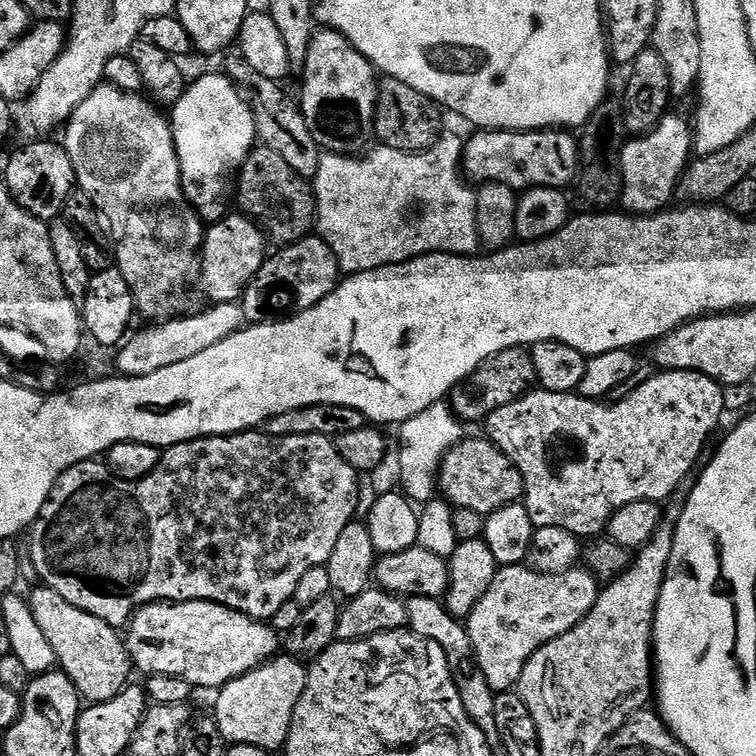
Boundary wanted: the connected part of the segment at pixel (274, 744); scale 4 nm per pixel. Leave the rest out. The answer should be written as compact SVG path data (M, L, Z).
M287 654L277 655L262 666L232 680L219 689L214 719L229 745L249 744L269 750L283 749L294 718L294 706L308 685L308 668Z

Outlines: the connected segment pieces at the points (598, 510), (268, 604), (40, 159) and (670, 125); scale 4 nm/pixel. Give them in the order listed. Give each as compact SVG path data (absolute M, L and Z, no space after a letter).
M686 370L657 371L655 375L645 384L637 383L629 396L621 395L617 404L587 400L570 392L554 394L533 390L488 416L487 439L496 444L522 474L522 503L528 509L533 529L558 526L558 530L570 530L570 534L581 538L599 537L619 508L643 500L667 501L672 498L667 496L674 495L676 487L692 471L697 471L704 443L715 434L720 419L726 415L723 387L706 374Z
M253 430L251 432L237 432L235 436L207 436L201 440L191 440L190 442L182 442L175 444L169 448L163 449L158 466L146 478L142 478L138 482L126 482L119 480L117 476L113 476L108 470L107 463L101 462L99 459L87 460L81 464L76 464L70 470L66 470L58 478L58 482L54 486L54 490L50 490L50 498L46 502L46 506L42 506L40 516L36 519L35 524L30 529L32 535L32 568L41 576L43 583L49 588L53 588L58 594L62 594L62 598L66 598L66 602L70 602L70 606L78 606L78 610L86 610L86 614L94 614L94 618L102 618L102 622L106 622L110 627L120 630L131 621L132 617L147 604L158 604L161 602L179 602L181 600L213 600L216 604L226 606L235 612L246 614L252 620L271 621L274 614L278 614L278 610L282 610L282 606L286 606L286 602L294 599L298 590L298 582L302 582L303 576L310 570L325 567L330 558L330 554L334 554L334 545L338 542L338 537L342 535L342 530L346 530L346 526L353 523L357 519L356 507L360 504L360 480L361 477L342 459L342 454L338 454L335 443L327 436L319 436L318 434L306 434L305 436L269 436L267 431Z
M40 138L35 142L28 142L25 148L20 148L8 160L4 168L2 182L10 190L14 202L22 206L34 218L51 222L61 219L64 204L68 196L77 187L74 166L66 154L63 143L51 144L51 139Z
M665 114L652 132L645 132L642 136L629 139L620 149L620 173L624 189L620 195L620 204L625 213L634 216L655 216L657 212L665 211L673 203L680 187L680 179L684 177L684 169L690 163L694 152L694 128L680 116Z

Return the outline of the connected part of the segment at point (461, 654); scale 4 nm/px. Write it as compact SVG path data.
M421 596L407 597L408 628L416 632L422 638L438 642L446 654L446 662L452 671L454 682L458 686L458 694L462 698L462 706L468 717L486 734L489 744L500 744L500 735L494 722L494 702L496 693L493 692L490 682L486 682L486 674L476 661L476 651L470 642L470 634L467 627L457 617L451 616L440 600L434 598L422 598Z

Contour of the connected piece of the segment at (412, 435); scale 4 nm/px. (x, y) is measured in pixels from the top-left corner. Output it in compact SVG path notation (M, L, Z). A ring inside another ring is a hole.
M441 402L426 406L422 414L414 414L406 423L399 425L400 445L398 451L402 458L402 478L400 488L408 500L423 506L438 492L440 467L446 454L457 442L465 439L465 425L452 412L447 403Z

